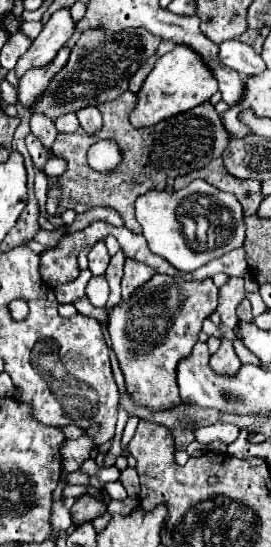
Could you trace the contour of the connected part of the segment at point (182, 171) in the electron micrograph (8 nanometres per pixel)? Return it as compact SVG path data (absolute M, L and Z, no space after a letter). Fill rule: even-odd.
M127 91L125 95L117 97L113 103L101 103L97 105L97 109L101 111L103 115L103 129L95 135L95 137L89 137L83 129L75 131L75 133L69 133L69 135L57 135L55 143L53 143L53 153L63 157L67 163L69 163L69 169L65 171L65 175L61 177L49 177L49 185L53 183L61 183L61 189L63 189L63 195L61 195L61 203L59 203L59 209L57 213L65 211L65 209L73 209L75 213L85 213L93 207L113 207L125 221L125 227L129 231L133 231L135 235L141 233L141 225L137 223L135 219L135 199L151 189L165 189L165 179L169 177L179 177L179 175L187 175L189 171L195 171L195 169L201 169L205 167L207 163L211 163L213 159L221 157L221 153L225 151L225 147L229 145L229 133L227 129L223 127L221 123L221 117L217 115L215 107L207 101L207 103L201 103L201 107L193 107L193 111L185 111L181 115L175 115L171 119L165 119L153 127L133 127L131 121L129 121L129 115L133 111L133 107L137 105L137 93L133 91ZM99 139L115 139L125 155L123 163L111 171L111 173L97 173L89 167L87 163L87 149L99 141Z

